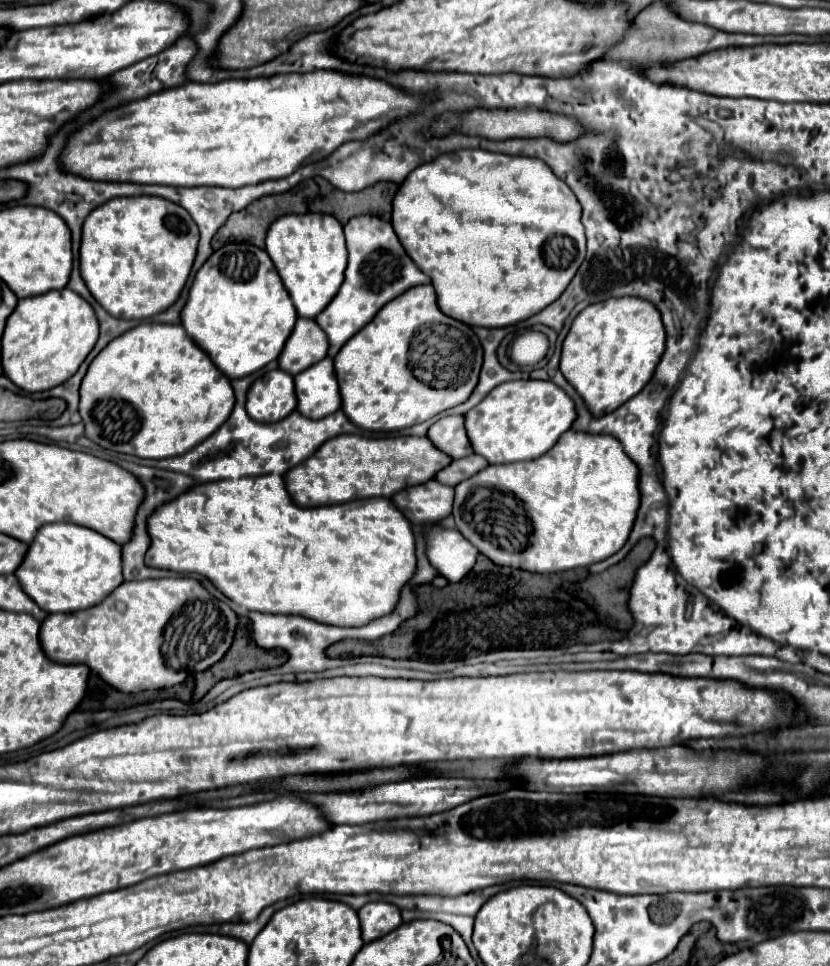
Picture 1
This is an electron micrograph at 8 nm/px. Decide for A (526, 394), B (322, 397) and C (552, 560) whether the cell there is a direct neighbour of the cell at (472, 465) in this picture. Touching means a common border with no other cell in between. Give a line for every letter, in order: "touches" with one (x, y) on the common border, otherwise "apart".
A: touches (483, 457)
B: apart
C: touches (472, 475)

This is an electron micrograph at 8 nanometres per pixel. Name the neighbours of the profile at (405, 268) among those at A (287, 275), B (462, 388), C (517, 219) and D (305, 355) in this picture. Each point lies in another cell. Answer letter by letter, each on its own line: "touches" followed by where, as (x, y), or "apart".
A: touches (344, 272)
B: touches (376, 313)
C: touches (407, 253)
D: touches (324, 334)

